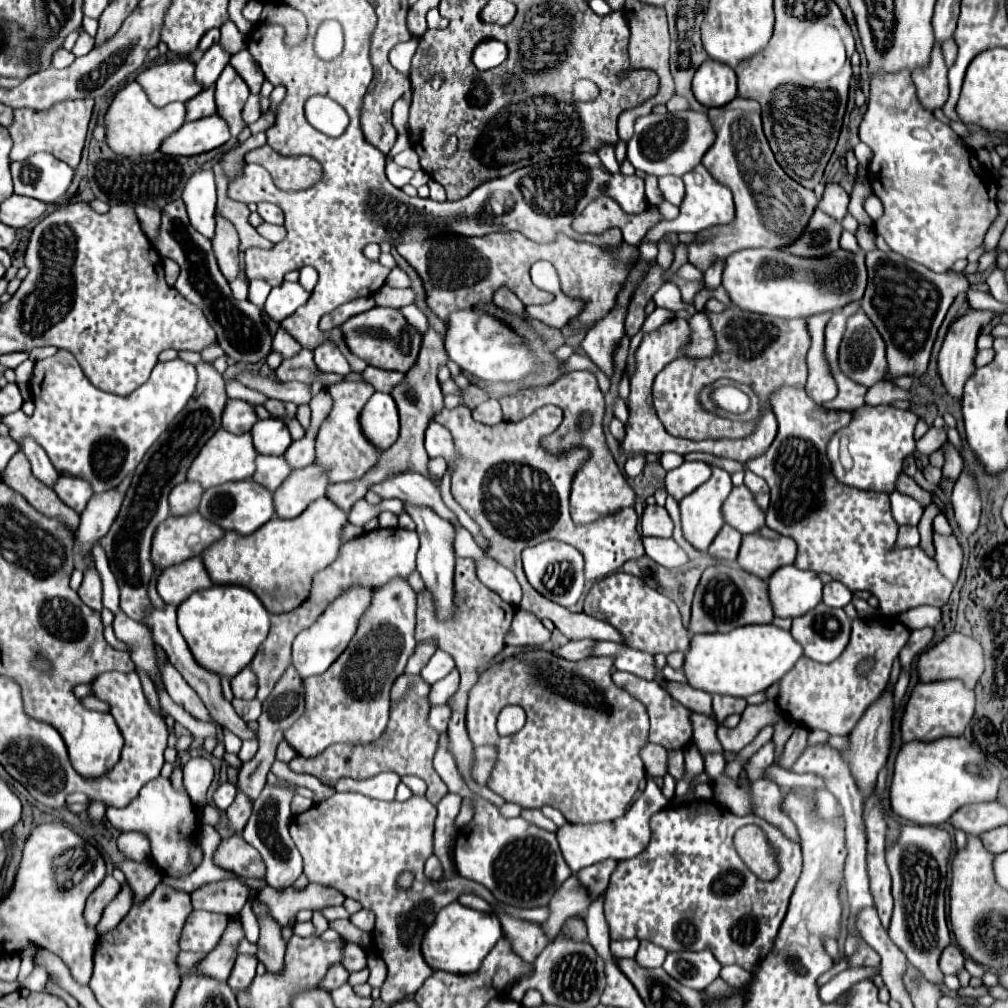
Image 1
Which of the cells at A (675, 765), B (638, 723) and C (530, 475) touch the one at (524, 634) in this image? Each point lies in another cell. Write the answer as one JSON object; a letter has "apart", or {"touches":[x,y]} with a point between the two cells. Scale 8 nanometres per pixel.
{"A":"apart","B":{"touches":[535,646]},"C":{"touches":[531,613]}}

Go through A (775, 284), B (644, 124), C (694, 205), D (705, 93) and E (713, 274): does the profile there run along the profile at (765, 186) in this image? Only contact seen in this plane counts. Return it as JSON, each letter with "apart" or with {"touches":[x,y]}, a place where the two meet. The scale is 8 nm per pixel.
{"A":{"touches":[753,247]},"B":{"touches":[714,139]},"C":{"touches":[731,195]},"D":{"touches":[723,104]},"E":{"touches":[711,263]}}

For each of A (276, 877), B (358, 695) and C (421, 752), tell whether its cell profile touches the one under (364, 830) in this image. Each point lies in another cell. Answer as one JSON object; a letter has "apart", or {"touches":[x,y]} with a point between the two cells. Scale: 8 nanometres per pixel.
{"A":{"touches":[295,844]},"B":"apart","C":{"touches":[429,801]}}

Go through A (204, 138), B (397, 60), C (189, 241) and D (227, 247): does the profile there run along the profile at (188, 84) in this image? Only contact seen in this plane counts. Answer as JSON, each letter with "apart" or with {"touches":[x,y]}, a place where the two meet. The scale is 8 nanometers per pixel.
{"A":"apart","B":"apart","C":"apart","D":"apart"}

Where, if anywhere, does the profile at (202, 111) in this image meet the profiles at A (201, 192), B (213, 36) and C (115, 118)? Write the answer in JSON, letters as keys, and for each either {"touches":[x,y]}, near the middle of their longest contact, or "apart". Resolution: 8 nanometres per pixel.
{"A":"apart","B":"apart","C":{"touches":[185,111]}}

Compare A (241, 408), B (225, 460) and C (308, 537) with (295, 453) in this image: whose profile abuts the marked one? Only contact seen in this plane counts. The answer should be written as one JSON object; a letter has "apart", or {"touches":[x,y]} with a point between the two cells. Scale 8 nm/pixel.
{"A":"apart","B":"apart","C":"apart"}

